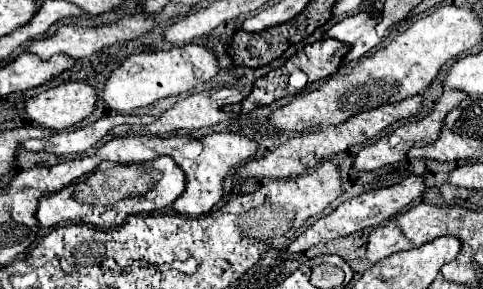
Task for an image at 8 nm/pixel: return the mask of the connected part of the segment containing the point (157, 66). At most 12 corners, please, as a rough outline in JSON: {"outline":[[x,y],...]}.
{"outline":[[197,44],[127,56],[105,80],[109,110],[189,92],[217,74]]}

